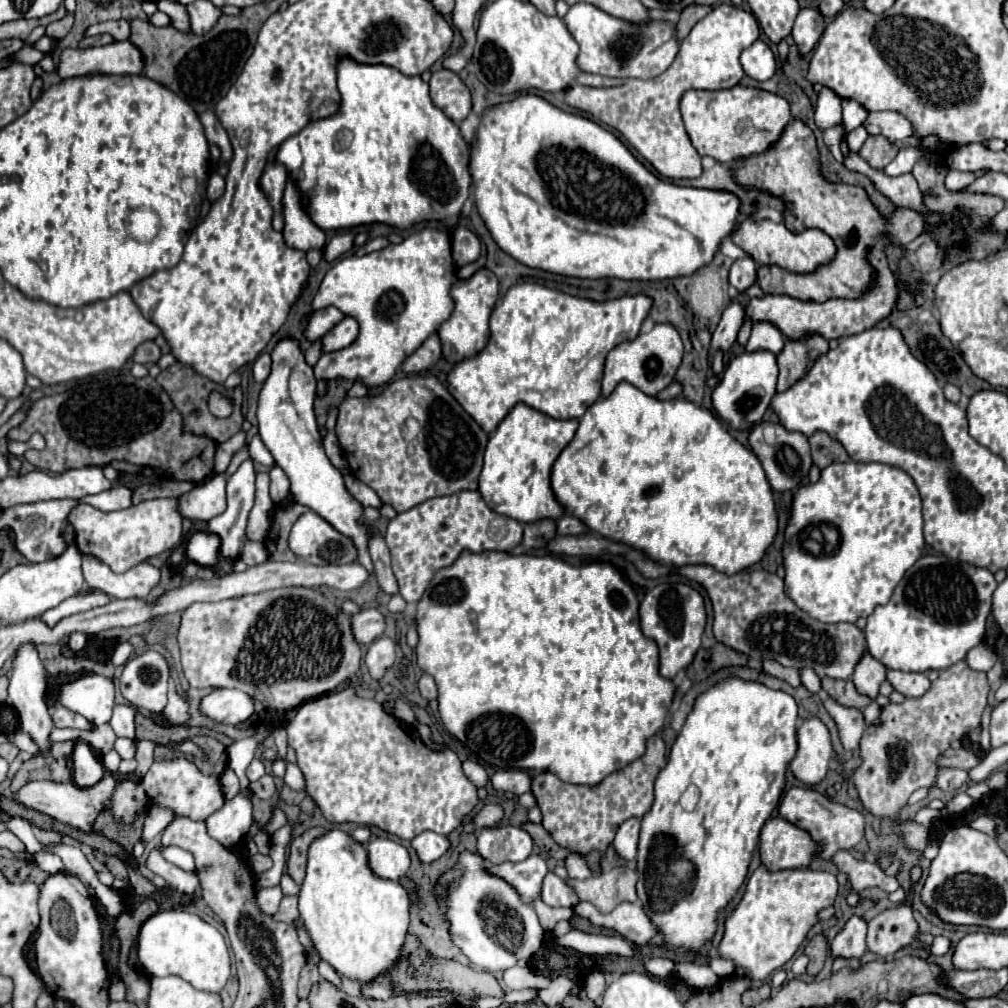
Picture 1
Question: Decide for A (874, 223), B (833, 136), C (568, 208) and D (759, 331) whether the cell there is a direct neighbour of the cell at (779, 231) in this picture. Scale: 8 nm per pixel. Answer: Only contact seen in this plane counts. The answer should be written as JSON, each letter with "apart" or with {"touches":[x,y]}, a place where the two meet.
{"A":{"touches":[814,267]},"B":"apart","C":{"touches":[734,227]},"D":"apart"}

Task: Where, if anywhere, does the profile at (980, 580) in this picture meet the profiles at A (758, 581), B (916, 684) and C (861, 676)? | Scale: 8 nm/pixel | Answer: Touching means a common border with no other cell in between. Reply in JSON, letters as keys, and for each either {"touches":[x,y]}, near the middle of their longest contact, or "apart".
{"A":{"touches":[865,639]},"B":{"touches":[907,671]},"C":{"touches":[876,659]}}

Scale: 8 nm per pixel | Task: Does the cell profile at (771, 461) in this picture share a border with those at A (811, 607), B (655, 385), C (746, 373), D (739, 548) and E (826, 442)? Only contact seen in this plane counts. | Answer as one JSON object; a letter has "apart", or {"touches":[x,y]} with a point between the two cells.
{"A":{"touches":[800,485]},"B":"apart","C":{"touches":[754,423]},"D":{"touches":[762,468]},"E":{"touches":[809,450]}}

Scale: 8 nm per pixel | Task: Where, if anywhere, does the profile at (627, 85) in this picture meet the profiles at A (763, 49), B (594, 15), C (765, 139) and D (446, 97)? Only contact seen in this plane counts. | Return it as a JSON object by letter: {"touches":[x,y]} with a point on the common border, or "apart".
{"A":{"touches":[742,51]},"B":{"touches":[643,78]},"C":{"touches":[682,115]},"D":"apart"}

